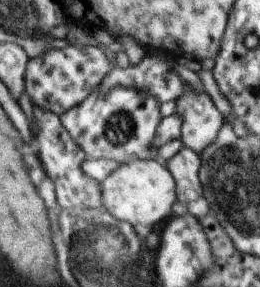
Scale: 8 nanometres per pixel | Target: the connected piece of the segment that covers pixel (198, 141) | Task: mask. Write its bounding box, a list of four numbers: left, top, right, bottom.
[175,87,223,153]

